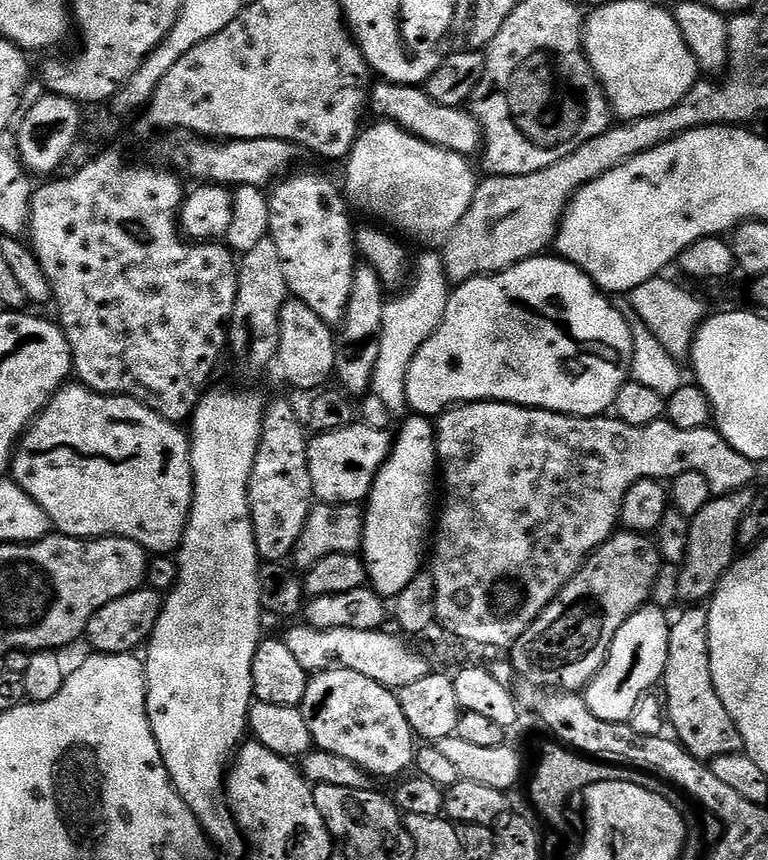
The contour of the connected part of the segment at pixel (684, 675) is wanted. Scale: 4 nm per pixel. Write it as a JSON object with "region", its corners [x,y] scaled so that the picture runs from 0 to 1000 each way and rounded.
{"region":[[[896,705],[885,717],[876,720],[872,726],[872,751],[862,787],[862,813],[867,820],[867,837],[878,850],[879,859],[904,881],[926,886],[938,879],[949,879],[965,873],[969,859],[945,821],[940,821],[940,812],[935,812],[935,802],[930,802],[930,788],[924,784],[924,719],[921,706]]]}

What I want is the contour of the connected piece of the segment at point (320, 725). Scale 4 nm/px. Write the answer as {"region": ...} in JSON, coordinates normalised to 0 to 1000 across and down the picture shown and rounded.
{"region":[[[440,776],[402,785],[396,814],[388,822],[398,835],[408,866],[415,873],[456,881],[456,886],[487,905],[521,905],[530,893],[538,892],[544,857],[534,840],[529,840],[529,830],[523,830],[520,808],[487,793],[487,788],[466,784],[466,779]]]}

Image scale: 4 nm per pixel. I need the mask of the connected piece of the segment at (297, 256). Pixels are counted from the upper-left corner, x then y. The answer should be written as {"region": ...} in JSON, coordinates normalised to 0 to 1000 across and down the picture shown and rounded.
{"region":[[[406,200],[379,205],[366,208],[348,224],[352,277],[357,286],[362,286],[376,341],[404,356],[419,374],[441,379],[448,374],[456,333],[466,310],[461,259],[453,252],[456,237],[444,220],[438,220],[422,205],[410,205]]]}

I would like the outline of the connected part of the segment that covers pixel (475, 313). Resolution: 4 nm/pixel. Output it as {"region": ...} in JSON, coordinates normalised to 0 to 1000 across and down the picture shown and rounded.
{"region":[[[724,295],[691,298],[690,301],[671,307],[668,312],[660,312],[658,316],[620,321],[587,336],[581,365],[570,384],[547,403],[544,412],[539,412],[539,421],[534,421],[534,430],[529,435],[529,463],[533,476],[540,483],[559,486],[570,486],[590,472],[617,470],[626,465],[650,465],[654,470],[677,470],[681,474],[708,474],[712,479],[733,479],[736,484],[786,484],[790,474],[793,478],[801,471],[805,453],[810,453],[810,449],[820,441],[824,407],[826,398],[820,379],[815,379],[815,370],[805,365],[801,352],[772,330],[771,324],[758,313],[747,309],[741,302],[730,302]]]}

